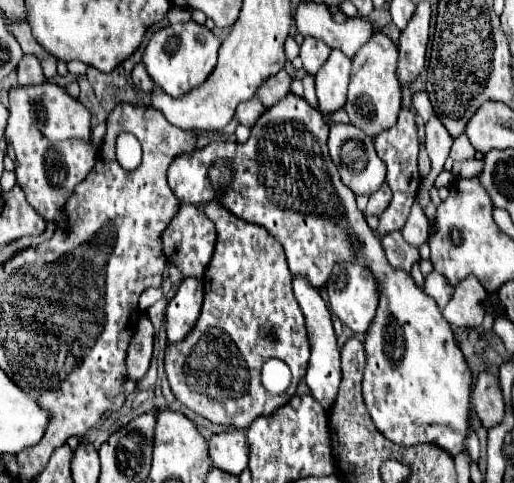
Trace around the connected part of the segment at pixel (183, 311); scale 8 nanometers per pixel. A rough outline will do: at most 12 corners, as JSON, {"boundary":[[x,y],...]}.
{"boundary":[[185,277],[169,301],[169,341],[181,341],[197,323],[203,279]]}

